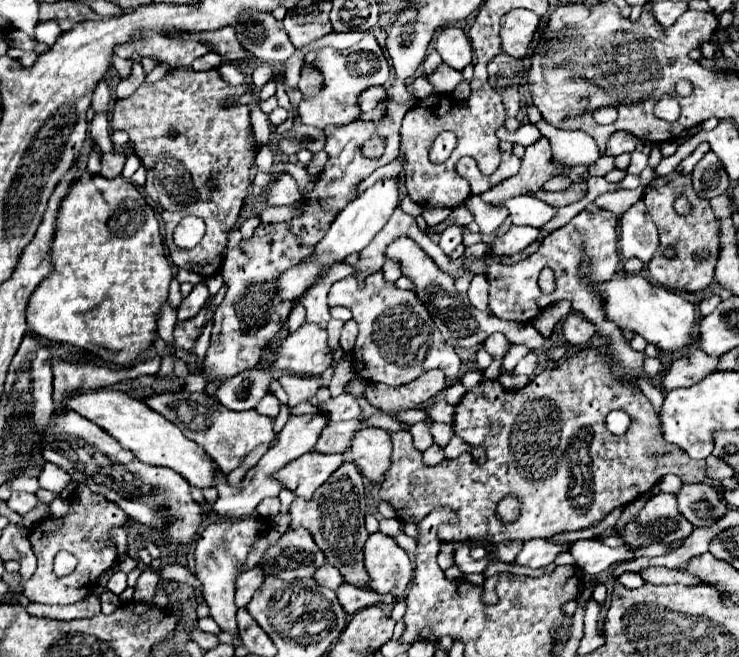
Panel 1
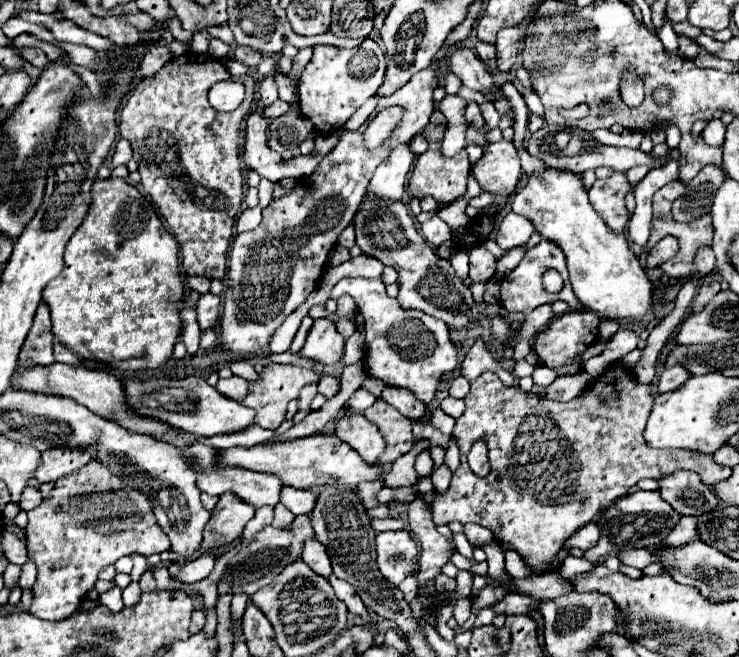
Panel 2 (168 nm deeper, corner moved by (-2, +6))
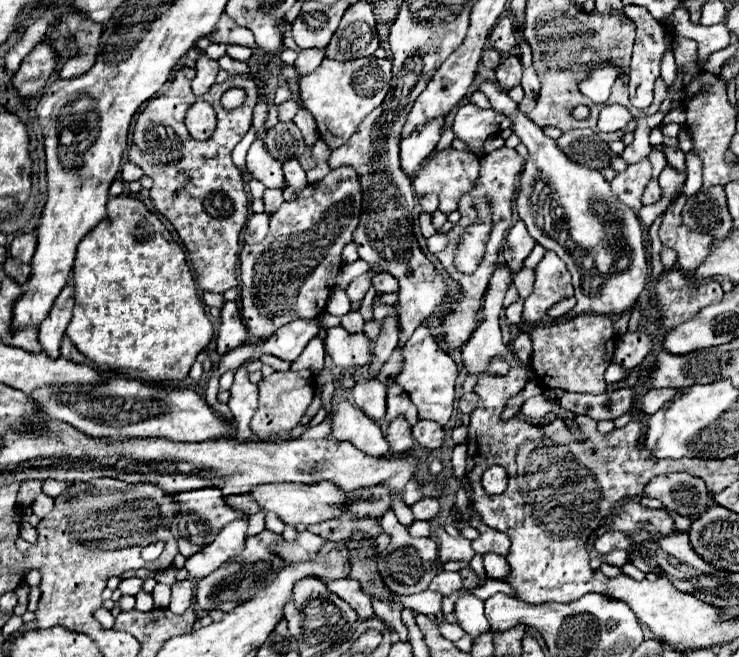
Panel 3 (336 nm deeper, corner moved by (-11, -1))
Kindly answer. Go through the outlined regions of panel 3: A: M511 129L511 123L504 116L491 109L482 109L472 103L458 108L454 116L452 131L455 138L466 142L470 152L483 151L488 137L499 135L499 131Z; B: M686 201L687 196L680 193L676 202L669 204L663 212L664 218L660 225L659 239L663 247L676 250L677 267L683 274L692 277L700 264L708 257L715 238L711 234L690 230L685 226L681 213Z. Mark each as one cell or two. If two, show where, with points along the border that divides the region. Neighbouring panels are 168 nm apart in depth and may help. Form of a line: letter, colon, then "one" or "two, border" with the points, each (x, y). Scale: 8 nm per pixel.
A: one
B: one

